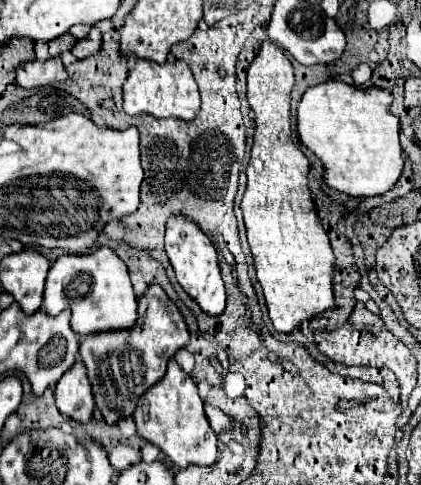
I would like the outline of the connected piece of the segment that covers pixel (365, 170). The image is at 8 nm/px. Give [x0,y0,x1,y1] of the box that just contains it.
[297,81,405,197]

